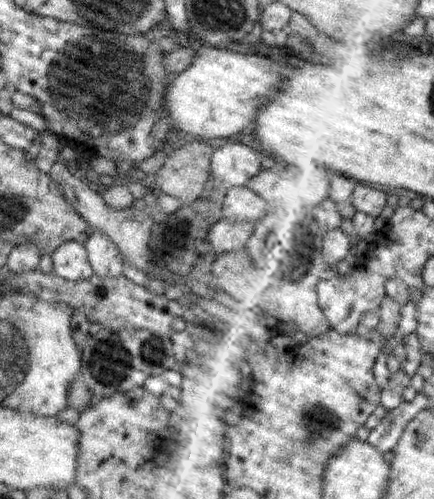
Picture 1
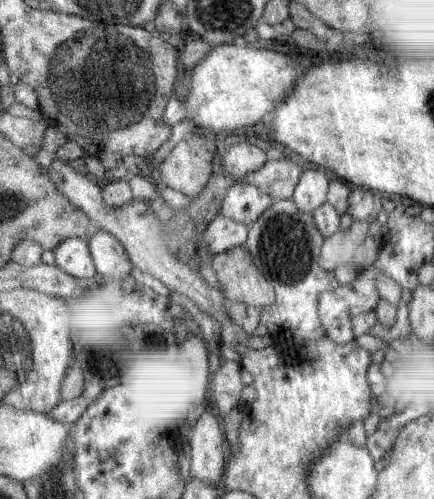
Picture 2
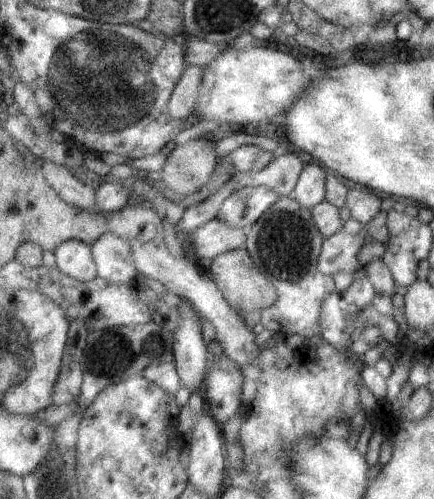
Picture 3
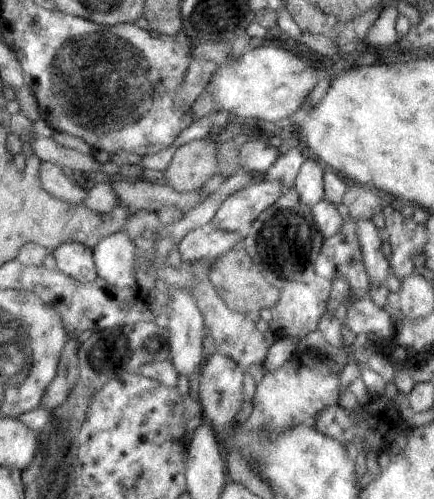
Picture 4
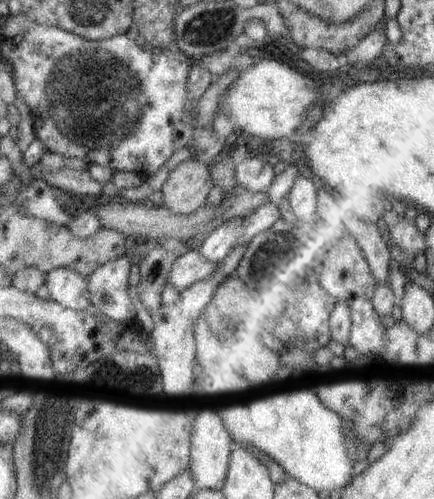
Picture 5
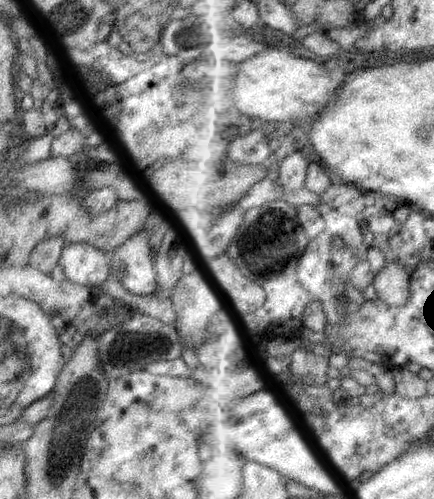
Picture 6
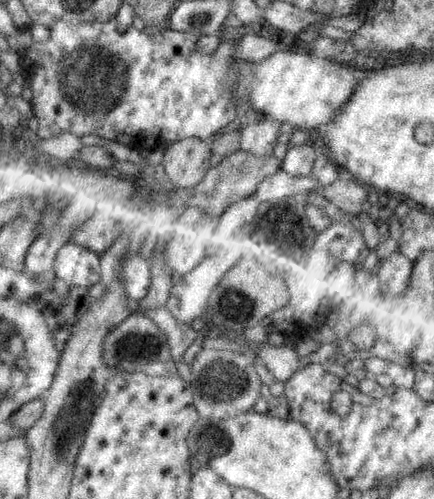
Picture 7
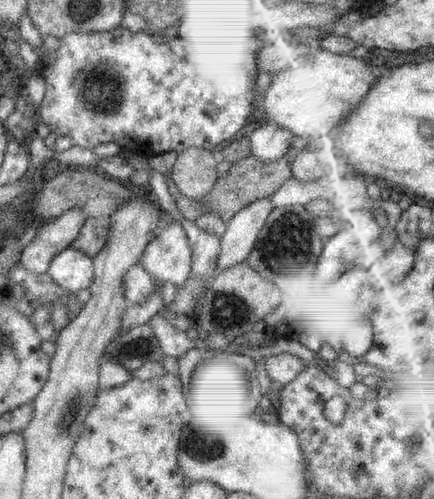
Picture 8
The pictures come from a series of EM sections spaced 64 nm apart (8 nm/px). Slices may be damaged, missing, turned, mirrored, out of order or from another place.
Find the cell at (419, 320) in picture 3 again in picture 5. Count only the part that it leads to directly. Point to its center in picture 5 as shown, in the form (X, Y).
(418, 309)

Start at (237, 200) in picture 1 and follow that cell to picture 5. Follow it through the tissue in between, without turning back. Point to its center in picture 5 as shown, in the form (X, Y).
(222, 242)

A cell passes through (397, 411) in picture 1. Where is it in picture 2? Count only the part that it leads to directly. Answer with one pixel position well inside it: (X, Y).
(377, 444)

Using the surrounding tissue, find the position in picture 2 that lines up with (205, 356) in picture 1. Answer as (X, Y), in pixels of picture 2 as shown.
(204, 349)

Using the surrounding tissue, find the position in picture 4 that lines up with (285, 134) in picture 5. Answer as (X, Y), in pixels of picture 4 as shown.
(291, 116)

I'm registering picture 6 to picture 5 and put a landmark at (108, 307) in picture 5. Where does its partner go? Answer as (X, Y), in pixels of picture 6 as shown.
(125, 280)

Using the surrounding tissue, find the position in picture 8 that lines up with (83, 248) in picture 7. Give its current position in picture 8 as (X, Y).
(78, 251)

